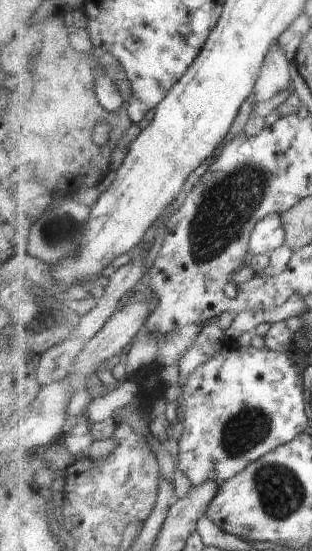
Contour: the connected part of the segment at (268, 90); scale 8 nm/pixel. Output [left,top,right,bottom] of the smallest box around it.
[255,43,292,103]

